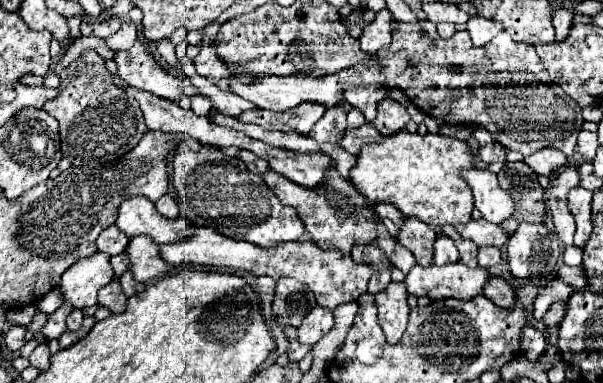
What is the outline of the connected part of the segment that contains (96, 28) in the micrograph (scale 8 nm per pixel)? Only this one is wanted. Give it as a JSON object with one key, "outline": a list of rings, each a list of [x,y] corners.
{"outline":[[[108,18],[104,22],[98,22],[98,24],[86,24],[82,22],[80,24],[80,32],[82,36],[96,36],[96,38],[108,38],[112,34],[116,34],[120,30],[122,22],[118,18]]]}

